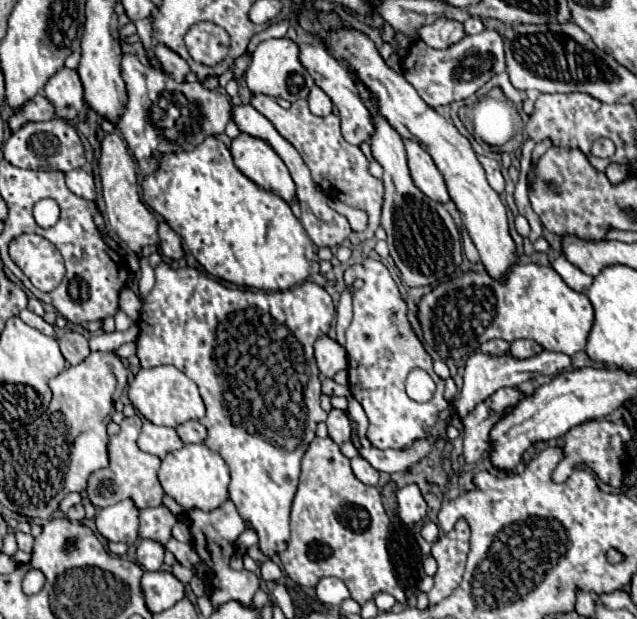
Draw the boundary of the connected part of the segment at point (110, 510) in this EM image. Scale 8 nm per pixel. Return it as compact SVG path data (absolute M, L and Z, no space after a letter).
M128 499L100 509L96 515L96 527L106 541L132 545L138 539L138 509Z

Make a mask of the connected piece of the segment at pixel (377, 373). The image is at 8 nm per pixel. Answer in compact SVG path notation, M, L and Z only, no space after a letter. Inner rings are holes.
M364 259L344 273L346 283L352 283L354 277L360 277L364 287L354 295L354 317L346 329L344 343L348 353L350 393L368 415L370 427L366 437L376 449L410 449L416 441L430 437L440 413L450 407L450 401L444 399L444 381L432 371L430 355L410 329L406 319L406 303L402 301L388 269L380 261ZM412 367L428 371L436 383L436 393L428 403L416 403L404 391L404 381Z

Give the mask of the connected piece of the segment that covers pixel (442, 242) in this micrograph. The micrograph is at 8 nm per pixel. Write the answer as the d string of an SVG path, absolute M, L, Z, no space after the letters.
M350 71L352 81L358 87L358 93L364 101L364 105L370 111L374 131L370 135L370 147L372 157L382 165L384 175L384 205L382 205L382 227L386 231L386 243L390 247L390 257L394 259L402 283L410 287L430 285L436 283L448 275L454 273L454 269L462 263L462 243L460 243L460 231L454 225L450 213L444 209L442 203L432 201L420 189L416 189L408 165L406 165L406 153L402 137L392 129L392 125L386 121L386 117L378 111L378 101L368 91L368 87L358 79L354 71Z

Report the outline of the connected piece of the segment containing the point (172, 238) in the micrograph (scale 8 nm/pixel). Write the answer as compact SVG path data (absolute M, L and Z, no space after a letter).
M160 221L160 225L158 225L158 233L160 233L160 249L162 249L162 253L166 257L170 257L170 259L182 259L184 251L182 251L180 237L164 221Z

